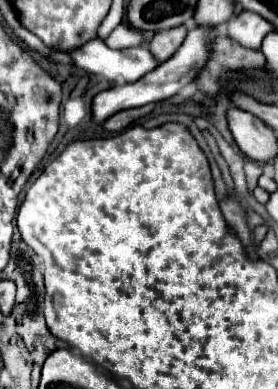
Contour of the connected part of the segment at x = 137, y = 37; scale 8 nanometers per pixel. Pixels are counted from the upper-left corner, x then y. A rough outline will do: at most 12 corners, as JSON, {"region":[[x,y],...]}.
{"region":[[119,27],[105,39],[113,49],[147,45],[143,33]]}

